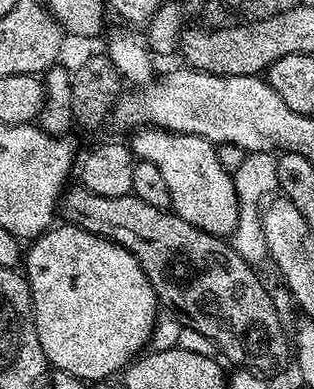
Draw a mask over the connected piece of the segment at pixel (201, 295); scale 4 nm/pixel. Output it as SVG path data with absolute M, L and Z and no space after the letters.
M82 185L70 186L61 196L60 214L65 214L64 222L74 227L82 227L105 239L111 239L123 249L127 249L139 261L147 281L151 281L157 302L181 320L186 328L198 331L205 339L210 339L238 368L249 368L258 373L277 371L291 359L291 339L281 328L277 316L278 304L274 296L269 296L267 288L261 284L255 267L239 255L232 242L220 235L212 235L203 229L195 229L183 217L173 214L169 209L155 209L147 205L139 196L132 193L119 197L103 197Z

